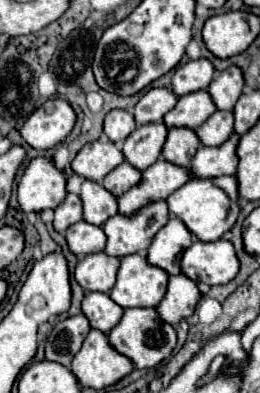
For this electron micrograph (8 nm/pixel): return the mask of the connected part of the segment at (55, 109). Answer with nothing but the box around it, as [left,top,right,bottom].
[21,100,75,150]

